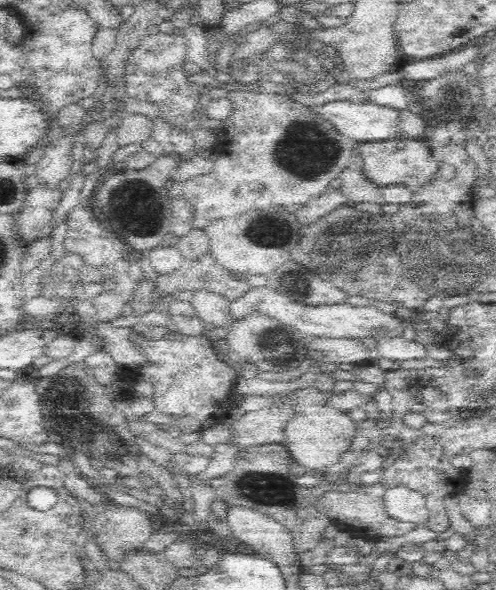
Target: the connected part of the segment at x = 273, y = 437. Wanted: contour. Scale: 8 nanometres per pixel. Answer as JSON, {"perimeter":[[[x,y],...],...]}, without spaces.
{"perimeter":[[[276,394],[265,399],[272,401],[269,407],[243,412],[235,419],[232,429],[234,438],[231,439],[238,447],[249,447],[259,443],[285,444],[287,422],[293,417],[295,408],[286,401],[286,395]]]}

